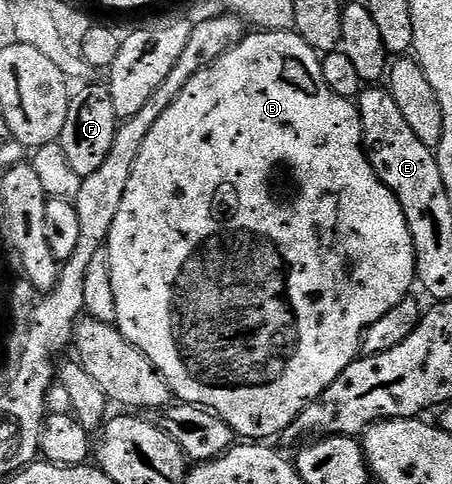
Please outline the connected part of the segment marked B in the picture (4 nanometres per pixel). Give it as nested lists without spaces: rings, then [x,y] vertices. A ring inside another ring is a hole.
[[[256,30],[252,33],[245,35],[242,43],[235,44],[230,51],[223,52],[213,64],[206,66],[206,70],[196,72],[194,78],[190,78],[190,82],[186,82],[186,86],[178,94],[176,101],[166,110],[166,114],[162,114],[162,118],[158,118],[158,122],[154,122],[154,130],[150,130],[150,134],[146,134],[146,142],[142,142],[138,162],[134,162],[132,167],[130,183],[126,185],[122,206],[118,206],[118,215],[110,226],[106,251],[110,266],[110,286],[114,286],[115,327],[120,329],[122,335],[135,348],[142,350],[142,354],[146,354],[146,358],[156,367],[156,371],[164,377],[168,387],[171,388],[173,397],[185,404],[197,404],[200,408],[207,408],[209,412],[223,418],[237,437],[243,438],[245,441],[268,442],[271,441],[271,436],[279,437],[288,429],[292,422],[298,418],[298,414],[302,414],[302,410],[306,410],[306,406],[313,404],[324,393],[326,386],[330,386],[330,382],[334,382],[334,378],[338,378],[338,374],[342,374],[342,370],[346,370],[346,366],[350,366],[353,360],[357,359],[362,350],[364,332],[371,324],[378,322],[378,318],[382,318],[382,314],[394,310],[394,306],[398,306],[398,302],[409,299],[411,292],[408,291],[411,290],[412,284],[414,288],[418,277],[416,275],[416,251],[410,234],[410,226],[406,222],[406,214],[402,210],[398,197],[380,181],[378,174],[368,161],[368,154],[363,145],[364,131],[360,125],[359,107],[353,101],[334,94],[334,90],[330,90],[330,86],[326,86],[326,82],[322,78],[321,57],[295,30],[289,32]]]

